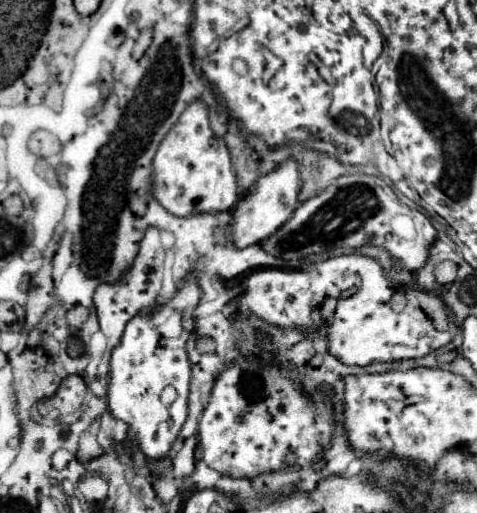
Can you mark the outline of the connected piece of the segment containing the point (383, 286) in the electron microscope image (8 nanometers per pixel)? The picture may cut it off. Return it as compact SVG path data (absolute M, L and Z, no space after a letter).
M363 255L329 257L313 263L301 271L285 269L261 269L251 273L245 283L245 291L233 299L231 319L245 321L251 315L263 319L275 327L297 327L301 331L311 329L305 313L313 313L317 305L329 295L337 297L337 309L333 323L319 327L319 333L327 335L327 347L333 357L345 365L371 365L391 363L403 359L425 357L439 349L439 333L435 333L431 319L421 311L417 299L413 305L405 305L403 311L393 311L391 297L395 287L383 275L381 265Z

